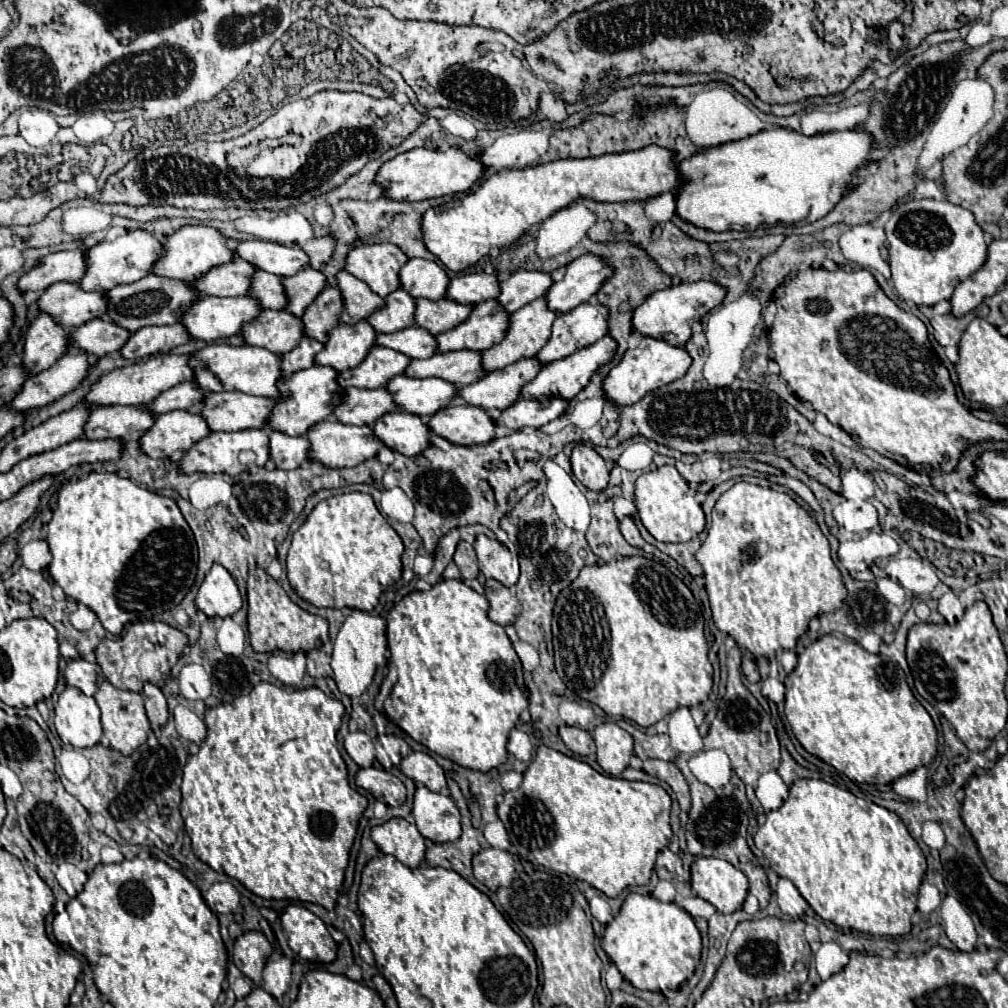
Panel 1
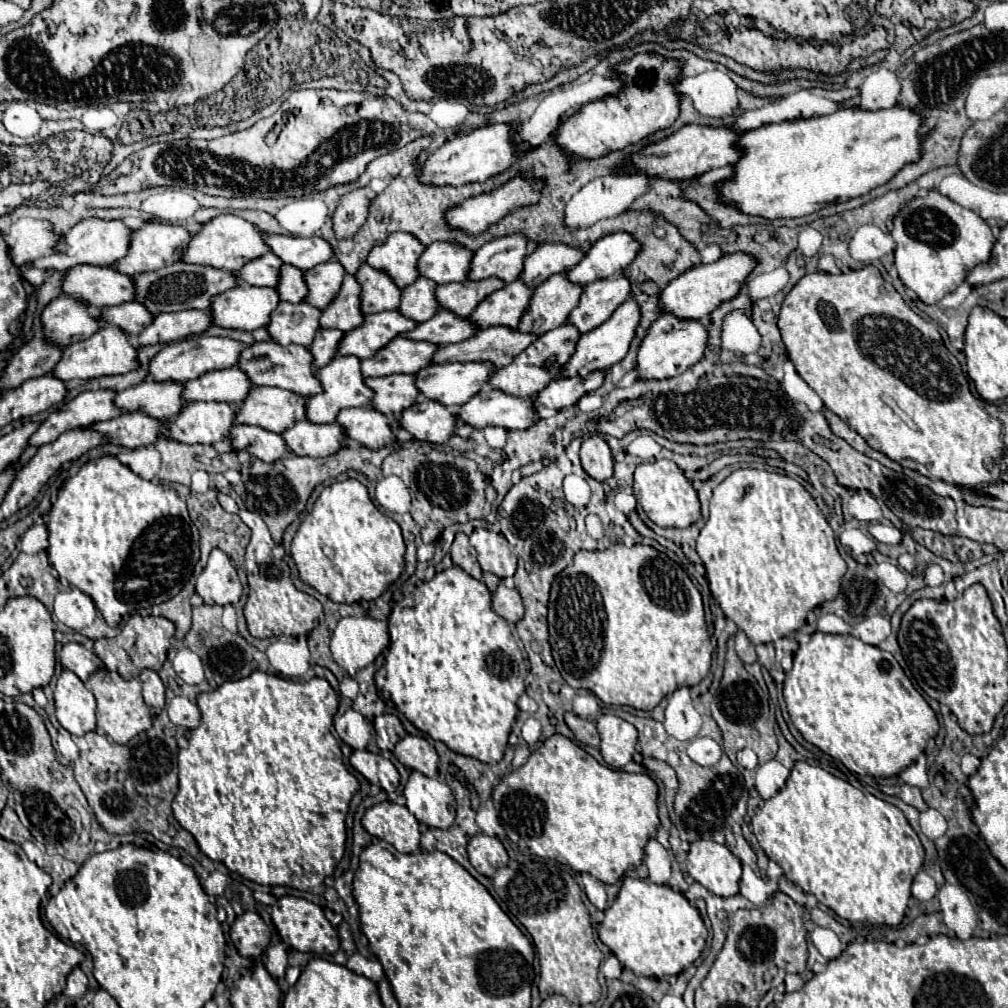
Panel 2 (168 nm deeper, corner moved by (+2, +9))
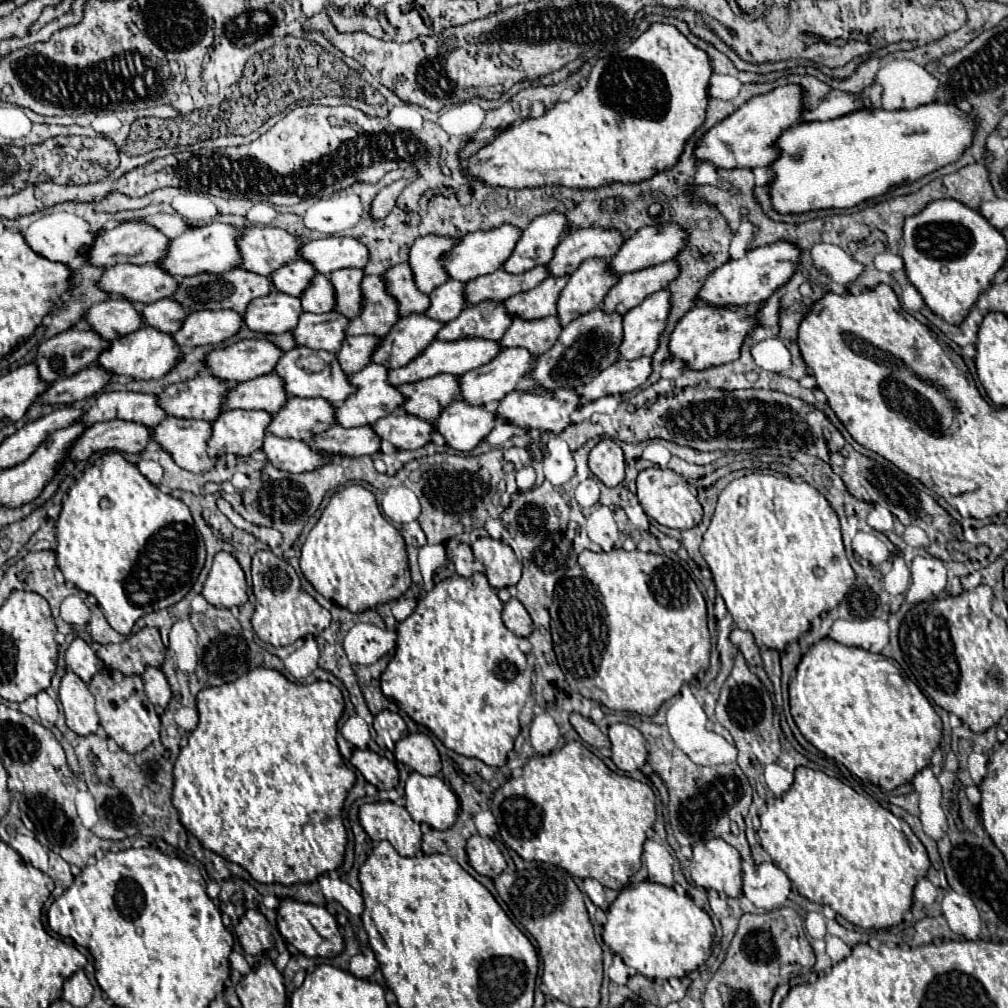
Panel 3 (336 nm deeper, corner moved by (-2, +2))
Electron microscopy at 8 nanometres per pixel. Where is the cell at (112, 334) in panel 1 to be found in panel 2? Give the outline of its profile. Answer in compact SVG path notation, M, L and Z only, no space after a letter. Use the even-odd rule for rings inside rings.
M121 303L117 307L107 307L101 311L101 321L117 325L125 335L139 335L153 319L153 315L139 303Z

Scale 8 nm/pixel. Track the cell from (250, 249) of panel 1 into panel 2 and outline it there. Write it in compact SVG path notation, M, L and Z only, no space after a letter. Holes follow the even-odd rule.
M263 235L265 245L281 257L283 263L289 263L297 269L311 269L319 263L325 263L333 257L333 251L327 241L321 237L293 237L293 235Z

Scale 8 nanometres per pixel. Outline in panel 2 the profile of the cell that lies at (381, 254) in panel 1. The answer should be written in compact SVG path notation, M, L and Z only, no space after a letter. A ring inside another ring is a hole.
M391 233L385 243L373 245L365 263L373 269L381 269L383 273L389 273L393 283L399 289L403 289L419 277L415 263L423 253L423 249L425 247L413 235Z

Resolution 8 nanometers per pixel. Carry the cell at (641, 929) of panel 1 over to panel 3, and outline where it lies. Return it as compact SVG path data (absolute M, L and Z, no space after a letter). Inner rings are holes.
M649 880L631 884L621 890L617 900L607 910L607 924L603 930L603 942L621 956L621 960L635 968L639 974L651 978L651 980L667 980L671 976L683 978L689 972L697 970L709 956L711 956L711 944L713 944L715 926L705 910L695 906L689 895L677 894L673 888L663 884L653 884Z

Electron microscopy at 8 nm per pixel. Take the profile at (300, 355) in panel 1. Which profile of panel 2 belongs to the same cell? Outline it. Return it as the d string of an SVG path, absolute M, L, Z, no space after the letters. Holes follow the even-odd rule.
M319 329L317 331L317 337L307 347L313 353L313 367L323 367L335 357L341 337L343 337L343 331L339 329Z

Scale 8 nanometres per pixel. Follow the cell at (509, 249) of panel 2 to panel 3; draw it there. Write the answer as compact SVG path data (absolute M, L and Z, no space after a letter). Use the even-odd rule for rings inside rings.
M547 212L537 216L517 242L511 258L503 268L511 274L527 272L539 264L547 264L553 258L557 244L567 230L567 216L561 212Z

